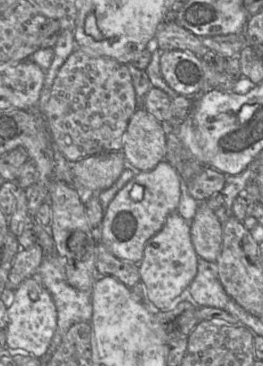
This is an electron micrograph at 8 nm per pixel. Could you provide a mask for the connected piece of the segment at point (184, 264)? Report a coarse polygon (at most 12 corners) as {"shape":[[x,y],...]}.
{"shape":[[170,214],[146,243],[147,299],[171,309],[198,271],[191,222]]}

